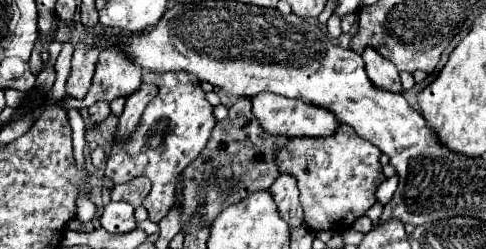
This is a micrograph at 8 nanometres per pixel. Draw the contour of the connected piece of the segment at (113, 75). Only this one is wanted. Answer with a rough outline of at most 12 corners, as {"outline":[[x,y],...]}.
{"outline":[[101,51],[87,97],[67,99],[83,109],[133,95],[141,67]]}

